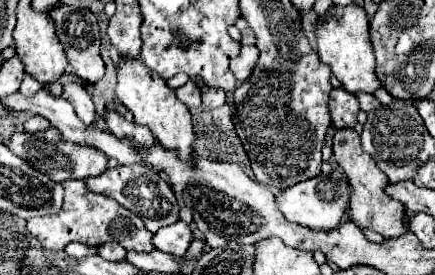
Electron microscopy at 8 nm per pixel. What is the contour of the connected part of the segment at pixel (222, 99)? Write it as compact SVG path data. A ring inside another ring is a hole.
M210 87L202 93L202 105L206 107L222 107L226 103L226 93L222 89Z

